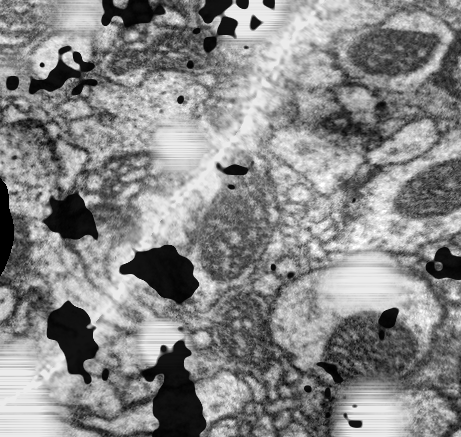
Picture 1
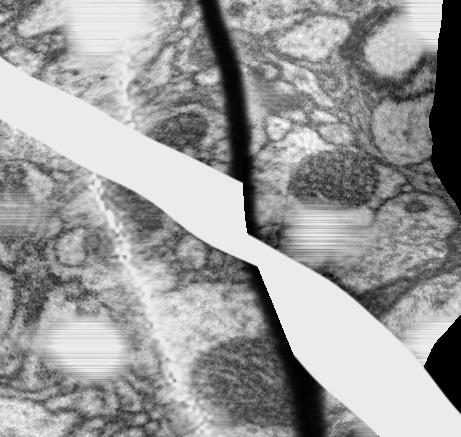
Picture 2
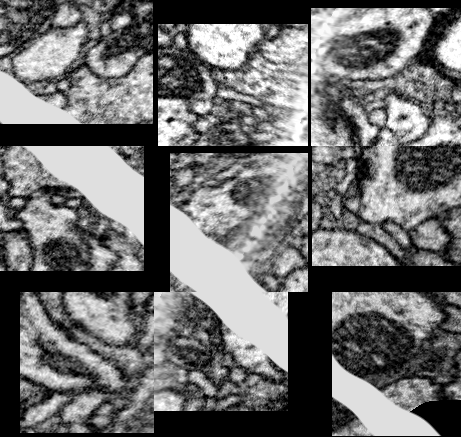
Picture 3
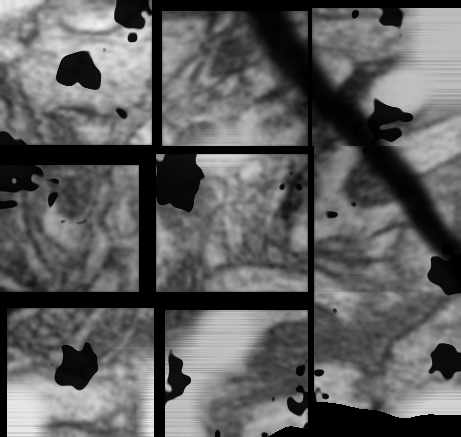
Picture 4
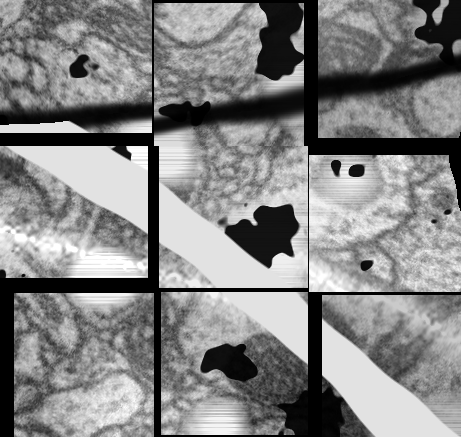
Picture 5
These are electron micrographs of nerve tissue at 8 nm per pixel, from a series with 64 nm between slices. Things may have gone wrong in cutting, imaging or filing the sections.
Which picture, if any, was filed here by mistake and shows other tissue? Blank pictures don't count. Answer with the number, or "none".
none

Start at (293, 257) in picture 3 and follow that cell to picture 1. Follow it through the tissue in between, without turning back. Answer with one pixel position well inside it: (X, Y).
(267, 284)

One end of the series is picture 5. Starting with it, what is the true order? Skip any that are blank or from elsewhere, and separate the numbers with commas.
5, 1, 3, 4, 2

